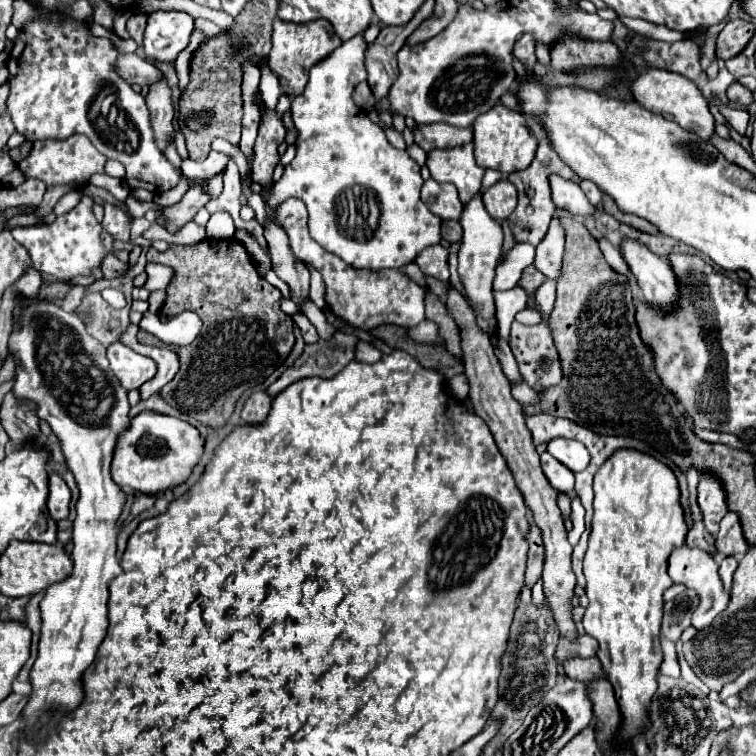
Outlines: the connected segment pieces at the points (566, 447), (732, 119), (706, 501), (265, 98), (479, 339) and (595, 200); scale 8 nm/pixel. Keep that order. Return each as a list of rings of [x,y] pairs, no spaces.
[[[552,438],[548,442],[548,452],[572,472],[580,472],[588,466],[588,450],[578,440]]]
[[[712,100],[712,104],[718,106],[718,110],[726,116],[726,122],[728,122],[738,134],[746,136],[746,126],[748,126],[748,120],[750,120],[750,114],[748,114],[746,108],[744,108],[744,110],[732,110],[732,108],[728,108],[728,106],[722,106],[718,100]]]
[[[702,474],[700,484],[698,484],[698,506],[702,510],[704,526],[706,530],[716,536],[718,534],[718,524],[728,512],[726,508],[726,494],[722,490],[722,484],[716,476]]]
[[[262,60],[262,64],[260,64],[260,70],[262,70],[262,78],[260,78],[262,102],[264,102],[264,106],[268,106],[268,108],[276,108],[278,98],[280,98],[280,94],[282,94],[280,84],[278,84],[278,78],[276,78],[274,72],[270,70],[268,62],[264,62],[264,60]]]
[[[454,292],[454,308],[448,308],[450,316],[454,318],[454,322],[460,328],[460,336],[462,336],[462,350],[464,350],[464,368],[466,368],[466,378],[470,382],[470,400],[474,404],[474,412],[488,424],[496,446],[500,450],[500,454],[506,458],[508,468],[514,474],[514,480],[532,512],[532,518],[536,522],[536,526],[542,530],[542,538],[544,538],[544,548],[546,548],[546,560],[544,560],[544,572],[542,572],[542,580],[544,580],[544,594],[546,600],[554,612],[556,624],[560,628],[560,634],[566,638],[576,638],[576,624],[572,620],[572,596],[574,596],[574,586],[576,586],[576,576],[572,572],[570,566],[570,556],[572,556],[572,546],[566,540],[566,530],[564,530],[564,522],[562,522],[562,514],[556,506],[556,496],[558,492],[552,490],[550,482],[546,480],[546,476],[542,474],[540,468],[540,456],[534,448],[532,442],[532,434],[526,428],[524,422],[524,414],[522,414],[522,406],[512,398],[510,394],[510,382],[504,376],[500,362],[494,354],[494,348],[490,344],[490,336],[486,336],[478,324],[476,318],[466,302],[466,298],[458,292]]]
[[[584,180],[584,182],[580,182],[580,186],[584,188],[584,194],[586,194],[586,198],[594,204],[594,206],[598,206],[600,202],[602,202],[602,192],[598,190],[598,186],[594,186],[594,182],[590,182],[590,180]]]

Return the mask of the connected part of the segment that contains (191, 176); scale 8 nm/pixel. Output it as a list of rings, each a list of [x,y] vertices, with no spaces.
[[[210,152],[210,156],[198,164],[198,166],[190,166],[190,158],[182,160],[182,174],[188,178],[188,180],[212,180],[218,172],[222,172],[222,168],[226,166],[228,162],[228,156],[222,154],[222,152]]]

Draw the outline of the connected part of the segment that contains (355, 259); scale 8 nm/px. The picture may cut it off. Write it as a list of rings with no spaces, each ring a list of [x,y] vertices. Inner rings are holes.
[[[354,36],[336,48],[328,58],[312,66],[306,90],[292,98],[292,120],[298,132],[296,136],[296,156],[284,168],[282,178],[272,186],[268,196],[270,206],[284,202],[286,198],[300,198],[308,208],[308,228],[310,236],[330,254],[336,254],[352,268],[382,270],[382,268],[402,268],[428,246],[440,242],[442,220],[428,210],[420,200],[420,188],[424,184],[420,176],[420,166],[408,156],[406,150],[396,150],[386,140],[382,128],[378,128],[364,110],[352,102],[354,82],[366,80],[364,70],[364,50],[366,42]]]

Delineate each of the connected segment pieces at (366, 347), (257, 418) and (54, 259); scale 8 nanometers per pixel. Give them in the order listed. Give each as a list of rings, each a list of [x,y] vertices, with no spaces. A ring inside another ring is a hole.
[[[358,342],[358,346],[356,346],[356,360],[366,362],[366,364],[374,364],[380,358],[382,358],[382,352],[374,344],[370,344],[370,342]]]
[[[256,392],[252,394],[244,408],[242,408],[242,420],[250,426],[254,424],[262,424],[268,416],[268,410],[270,410],[270,404],[272,404],[272,398],[266,394],[266,392]]]
[[[84,196],[82,202],[68,214],[56,216],[50,226],[14,226],[10,232],[16,242],[20,242],[32,256],[32,264],[38,272],[52,274],[60,280],[70,280],[74,276],[90,276],[92,270],[100,268],[106,258],[106,248],[100,240],[102,226],[92,214],[92,198]]]

